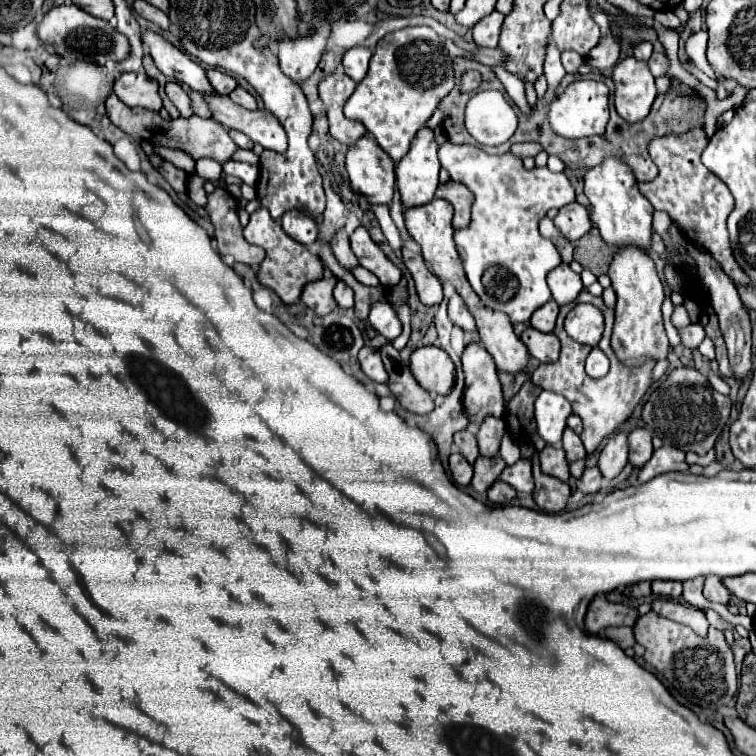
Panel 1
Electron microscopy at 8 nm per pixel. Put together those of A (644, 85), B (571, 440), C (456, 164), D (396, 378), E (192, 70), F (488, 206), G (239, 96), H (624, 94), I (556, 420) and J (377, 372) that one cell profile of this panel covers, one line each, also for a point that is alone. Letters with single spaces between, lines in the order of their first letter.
A H
B
C F
D
E
G
I
J

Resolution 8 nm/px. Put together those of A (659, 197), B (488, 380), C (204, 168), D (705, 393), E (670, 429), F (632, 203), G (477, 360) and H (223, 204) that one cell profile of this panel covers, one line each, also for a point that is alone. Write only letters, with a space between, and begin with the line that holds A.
A
B G
C
D E
F
H

